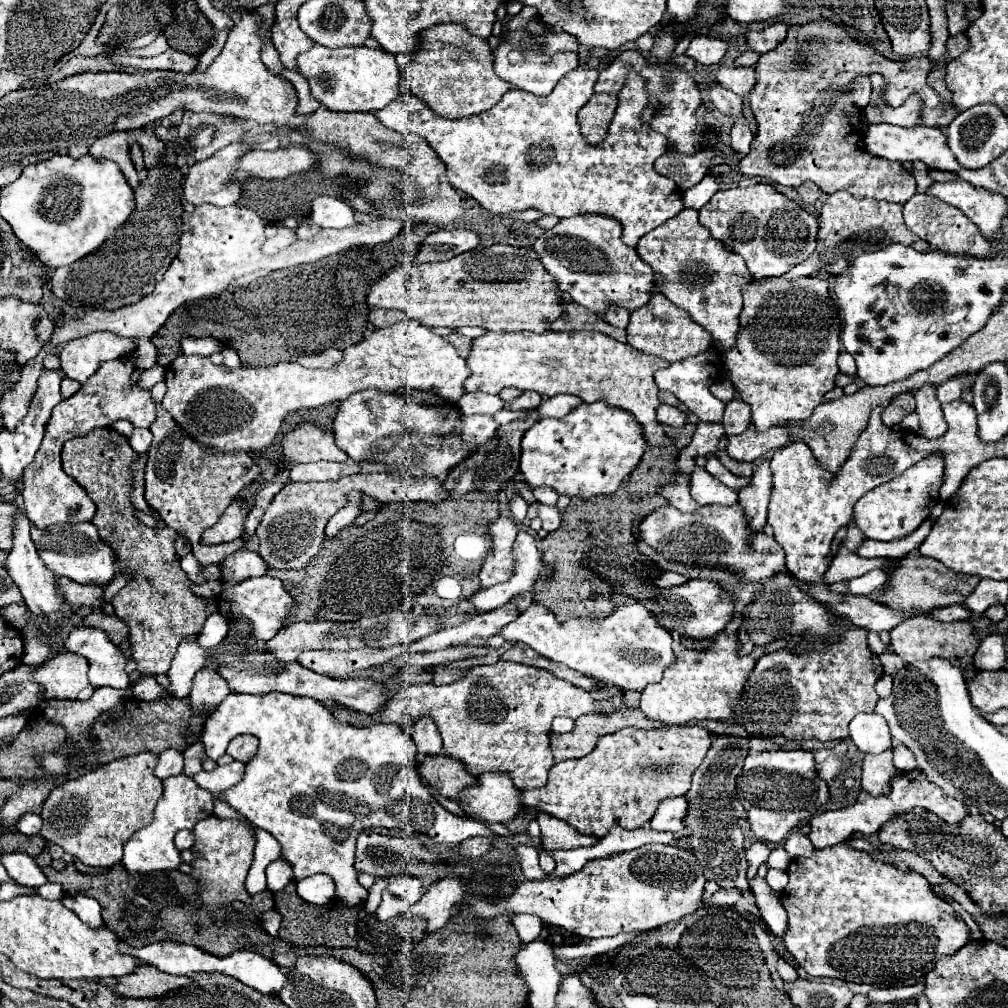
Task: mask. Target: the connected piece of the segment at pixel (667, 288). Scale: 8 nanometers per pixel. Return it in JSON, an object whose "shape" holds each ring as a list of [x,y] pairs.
{"shape":[[[686,208],[660,228],[654,228],[640,240],[636,250],[640,258],[656,272],[658,292],[706,328],[718,350],[730,350],[736,346],[742,290],[750,284],[752,276],[744,260],[736,252],[724,248],[720,240],[714,240],[712,234],[698,222],[698,210]]]}

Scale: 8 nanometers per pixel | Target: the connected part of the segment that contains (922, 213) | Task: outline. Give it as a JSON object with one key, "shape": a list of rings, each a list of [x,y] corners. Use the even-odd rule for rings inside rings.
{"shape":[[[928,194],[912,196],[912,200],[904,204],[904,222],[914,234],[918,234],[922,240],[926,240],[936,250],[942,250],[948,254],[980,256],[980,258],[992,256],[990,254],[992,246],[982,236],[980,228],[972,220],[968,220],[958,208],[952,208],[950,204],[944,204],[942,200],[936,200],[934,196],[928,196]]]}

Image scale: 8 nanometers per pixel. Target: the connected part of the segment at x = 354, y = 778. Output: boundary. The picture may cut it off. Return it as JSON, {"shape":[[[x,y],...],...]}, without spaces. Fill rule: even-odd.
{"shape":[[[230,694],[216,712],[210,714],[200,738],[207,756],[217,761],[226,753],[228,743],[241,734],[253,734],[260,746],[256,758],[246,764],[246,776],[226,794],[230,806],[254,820],[254,826],[270,832],[282,846],[282,858],[292,866],[293,880],[298,882],[312,874],[332,876],[335,895],[348,906],[366,900],[366,888],[356,880],[354,842],[360,830],[366,828],[400,828],[408,834],[426,834],[438,846],[460,844],[472,836],[494,834],[474,818],[460,818],[450,814],[430,794],[416,772],[416,746],[412,736],[398,724],[374,724],[358,728],[352,724],[338,724],[334,716],[312,698],[276,694]]]}

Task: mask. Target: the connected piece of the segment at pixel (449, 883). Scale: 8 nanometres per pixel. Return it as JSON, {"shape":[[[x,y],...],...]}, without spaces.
{"shape":[[[442,878],[434,882],[428,892],[416,902],[410,912],[414,916],[426,918],[426,933],[432,933],[438,928],[442,928],[450,916],[452,908],[464,898],[464,886],[458,878]]]}

